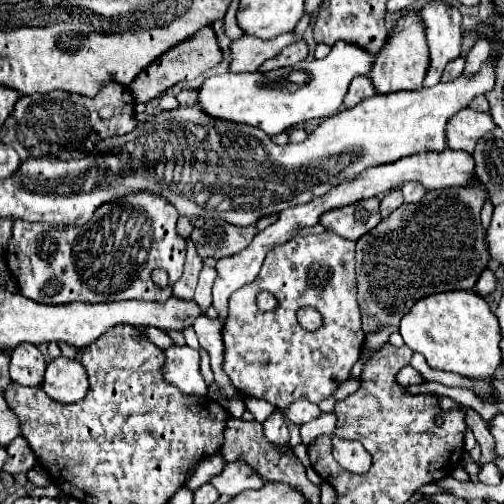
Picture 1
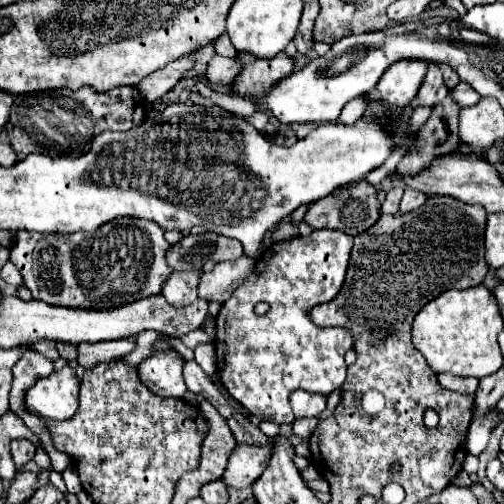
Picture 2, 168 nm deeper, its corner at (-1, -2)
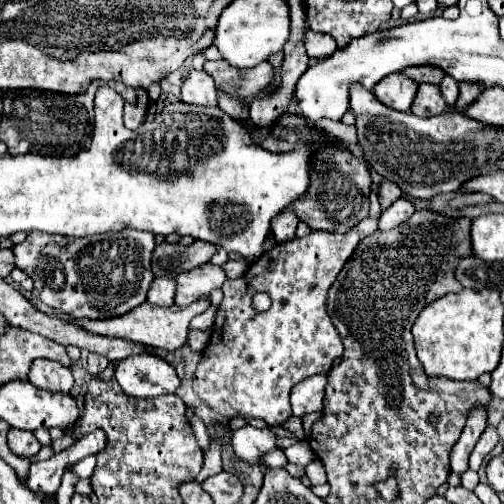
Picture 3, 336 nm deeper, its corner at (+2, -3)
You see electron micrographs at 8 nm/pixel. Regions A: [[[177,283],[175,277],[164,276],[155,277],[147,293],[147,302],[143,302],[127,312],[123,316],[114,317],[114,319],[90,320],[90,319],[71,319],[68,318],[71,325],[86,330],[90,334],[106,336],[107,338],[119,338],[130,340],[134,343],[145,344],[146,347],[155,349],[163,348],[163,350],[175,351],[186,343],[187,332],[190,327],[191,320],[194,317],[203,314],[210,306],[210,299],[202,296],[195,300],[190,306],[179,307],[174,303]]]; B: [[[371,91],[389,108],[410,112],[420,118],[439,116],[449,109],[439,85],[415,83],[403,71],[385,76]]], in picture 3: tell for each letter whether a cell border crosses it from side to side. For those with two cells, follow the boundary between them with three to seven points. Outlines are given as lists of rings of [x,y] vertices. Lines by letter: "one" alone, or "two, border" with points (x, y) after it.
A: two, border (147, 302), (163, 306), (174, 305)
B: two, border (419, 83), (410, 105), (410, 111)

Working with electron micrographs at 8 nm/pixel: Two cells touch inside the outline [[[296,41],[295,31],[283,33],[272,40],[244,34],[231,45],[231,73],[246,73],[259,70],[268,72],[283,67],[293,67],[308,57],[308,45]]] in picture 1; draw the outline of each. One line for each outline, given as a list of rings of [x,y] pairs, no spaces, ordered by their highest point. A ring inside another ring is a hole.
[[[295,31],[283,33],[272,40],[244,34],[241,39],[233,40],[231,45],[231,73],[246,73],[259,70],[260,65],[279,55],[281,50],[296,41]]]
[[[298,41],[293,45],[288,45],[285,49],[281,50],[279,55],[276,55],[273,59],[267,59],[262,65],[260,65],[259,71],[268,72],[278,70],[283,67],[293,67],[300,61],[306,60],[308,57],[309,49],[308,45],[304,41]]]

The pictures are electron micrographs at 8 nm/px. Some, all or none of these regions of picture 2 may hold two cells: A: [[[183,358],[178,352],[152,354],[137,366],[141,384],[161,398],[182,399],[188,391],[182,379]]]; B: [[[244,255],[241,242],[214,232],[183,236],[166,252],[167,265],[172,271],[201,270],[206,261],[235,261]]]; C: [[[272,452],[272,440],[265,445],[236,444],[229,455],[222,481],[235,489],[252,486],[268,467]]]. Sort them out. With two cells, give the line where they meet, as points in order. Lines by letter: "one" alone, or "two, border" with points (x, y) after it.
A: one
B: one
C: one

